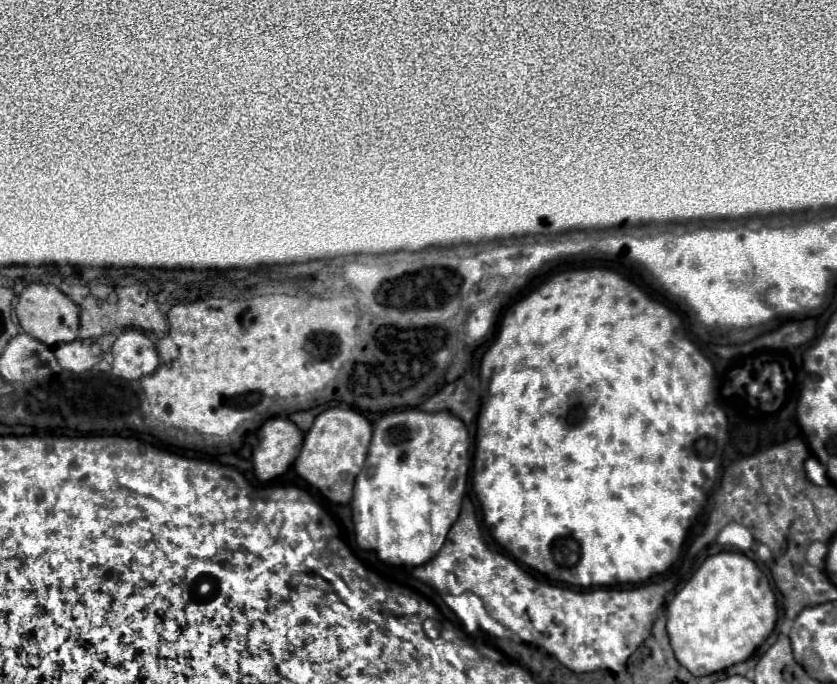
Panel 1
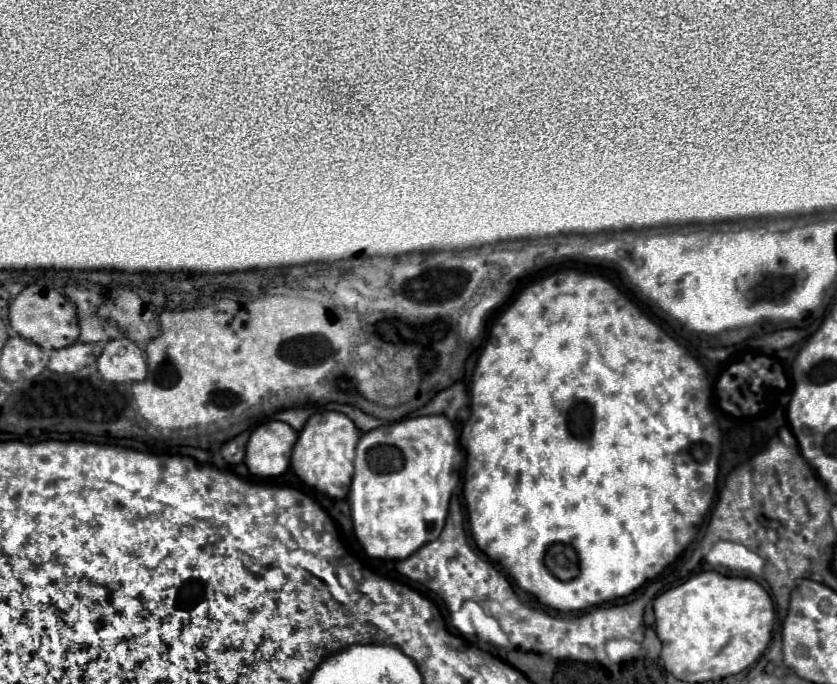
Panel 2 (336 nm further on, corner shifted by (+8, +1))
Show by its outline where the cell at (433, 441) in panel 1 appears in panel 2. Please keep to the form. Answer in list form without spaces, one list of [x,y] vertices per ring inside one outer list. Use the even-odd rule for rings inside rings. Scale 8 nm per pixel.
[[[441,414],[405,418],[387,426],[379,426],[361,436],[355,450],[355,476],[347,500],[351,506],[355,536],[371,558],[403,560],[409,558],[423,544],[439,538],[445,526],[451,492],[461,476],[461,472],[457,472],[459,470],[457,442],[459,442],[457,430]]]

